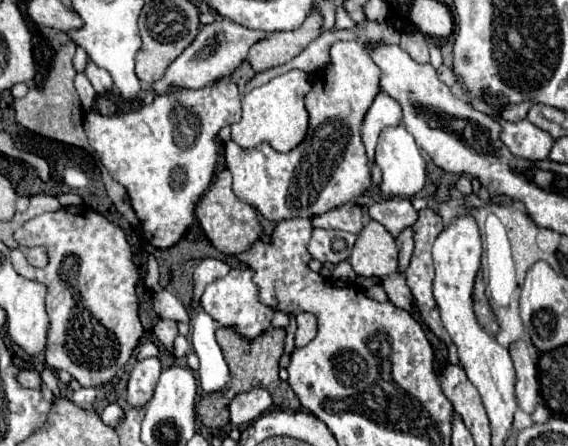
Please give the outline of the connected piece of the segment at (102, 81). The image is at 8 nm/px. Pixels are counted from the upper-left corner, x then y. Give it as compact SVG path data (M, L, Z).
M89 61L87 69L85 69L85 75L91 81L93 89L97 91L97 95L105 95L105 93L113 91L113 77L105 69L97 67L93 61Z

